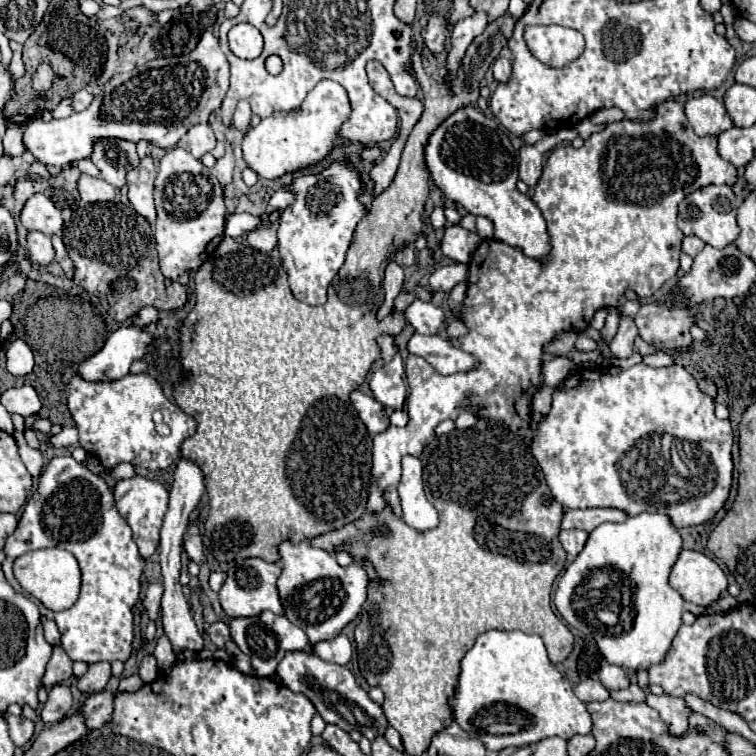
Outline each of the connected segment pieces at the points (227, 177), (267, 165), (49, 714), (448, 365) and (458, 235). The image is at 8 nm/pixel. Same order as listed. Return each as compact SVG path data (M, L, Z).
M227 150L227 154L225 154L221 160L217 160L217 164L215 164L217 178L219 178L219 182L221 182L223 186L227 186L227 184L231 182L231 178L233 178L233 166L235 166L233 152Z
M323 80L307 94L299 108L291 112L275 112L273 116L261 120L255 128L249 128L243 136L243 158L249 168L267 180L315 166L343 142L339 130L343 122L347 122L349 114L351 102L347 90L333 80Z
M55 684L49 690L49 698L41 710L41 718L45 724L55 724L59 720L63 720L67 716L67 712L71 710L73 704L73 696L69 686L65 684Z
M415 332L407 342L407 350L411 354L423 356L441 374L465 372L477 364L471 354L451 346L445 336L425 336Z
M455 224L455 226L445 228L445 236L441 240L441 252L455 262L467 264L475 252L475 248L479 246L479 242L481 242L481 238L475 232L469 232Z

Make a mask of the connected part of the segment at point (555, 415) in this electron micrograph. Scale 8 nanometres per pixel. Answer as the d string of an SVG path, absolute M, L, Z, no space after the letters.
M643 362L627 368L621 374L607 374L601 370L587 370L577 368L559 388L555 388L553 394L553 408L547 414L547 418L539 424L535 438L531 442L531 452L535 460L539 462L545 482L553 494L553 498L565 506L565 508L617 508L627 512L627 516L635 516L641 512L661 512L671 518L671 524L675 528L685 526L697 526L707 522L715 516L717 510L723 508L729 488L731 488L731 476L733 476L733 460L731 460L731 446L733 446L733 428L729 420L719 420L713 412L713 398L703 394L697 386L697 380L693 374L689 374L681 364L671 364L665 368L651 368Z

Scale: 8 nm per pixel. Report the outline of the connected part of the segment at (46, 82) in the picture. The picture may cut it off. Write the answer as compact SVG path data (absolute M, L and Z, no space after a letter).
M39 64L37 70L33 72L33 82L31 82L31 86L33 86L35 90L49 90L49 88L51 88L51 82L53 82L53 70L51 70L51 66Z

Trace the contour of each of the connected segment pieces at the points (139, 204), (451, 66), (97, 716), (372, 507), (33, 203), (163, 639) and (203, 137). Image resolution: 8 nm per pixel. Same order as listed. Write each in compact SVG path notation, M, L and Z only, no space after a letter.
M147 154L141 158L139 166L127 172L127 188L129 188L129 202L141 214L149 220L149 224L155 222L155 206L153 206L153 182L155 182L157 170L153 164L153 158Z
M477 12L475 16L465 18L465 20L459 20L453 26L453 30L451 30L451 48L449 48L447 62L445 62L445 66L447 66L447 76L445 76L447 84L451 84L451 80L455 78L457 70L461 66L461 58L465 56L467 46L485 28L487 28L487 14L485 12Z
M103 690L103 692L91 694L83 700L83 704L79 708L79 714L85 720L87 730L101 728L109 722L111 712L113 712L113 694L115 692L111 692L111 690Z
M371 490L369 502L367 502L367 512L379 512L383 508L383 490Z
M33 194L21 208L19 220L27 230L39 230L47 236L59 232L63 228L63 216L61 210L55 208L55 204L43 194Z
M163 634L157 638L157 646L155 646L155 658L157 658L157 668L163 670L167 666L173 666L175 664L175 654L173 654L173 648L171 648L171 642L169 638Z
M195 124L187 132L187 142L189 142L189 152L201 160L203 154L211 152L215 148L215 136L209 124Z

